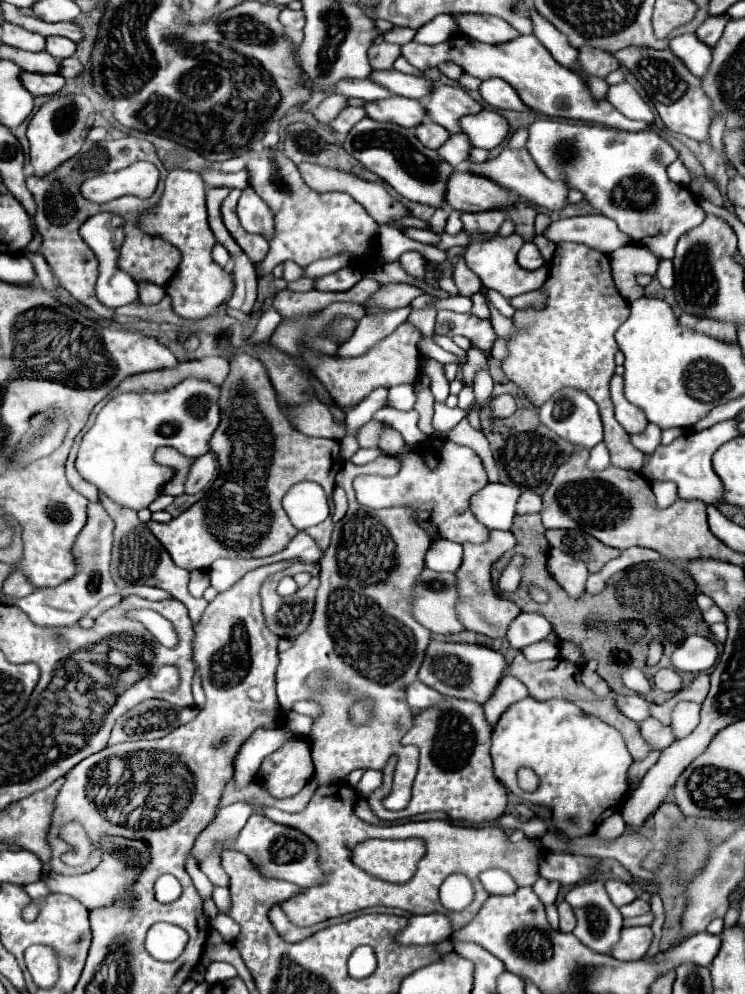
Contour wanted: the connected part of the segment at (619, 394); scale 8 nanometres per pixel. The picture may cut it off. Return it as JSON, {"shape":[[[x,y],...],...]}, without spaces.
{"shape":[[[614,375],[612,383],[610,383],[610,393],[612,393],[612,403],[616,407],[616,419],[618,423],[626,429],[628,435],[638,435],[646,429],[648,421],[642,415],[642,411],[638,411],[638,407],[634,407],[632,403],[628,403],[628,399],[624,397],[624,379]]]}

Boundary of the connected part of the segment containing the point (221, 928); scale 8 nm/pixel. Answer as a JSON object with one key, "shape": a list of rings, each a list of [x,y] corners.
{"shape":[[[216,915],[214,917],[214,921],[212,921],[214,925],[216,925],[216,931],[222,935],[222,939],[226,941],[226,943],[232,943],[236,937],[238,937],[238,933],[240,933],[240,927],[238,927],[238,923],[234,921],[234,919],[230,919],[228,915]]]}

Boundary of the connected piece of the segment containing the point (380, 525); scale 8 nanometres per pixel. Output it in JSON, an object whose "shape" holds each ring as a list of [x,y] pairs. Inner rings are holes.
{"shape":[[[380,455],[378,459],[366,465],[352,465],[346,463],[340,473],[336,475],[336,485],[342,487],[348,495],[350,509],[334,525],[330,547],[326,549],[320,563],[320,587],[318,587],[318,601],[314,607],[314,619],[310,627],[294,639],[292,647],[282,651],[280,665],[276,671],[276,691],[278,701],[286,709],[292,707],[296,701],[312,701],[320,699],[318,705],[322,707],[322,715],[314,717],[312,729],[306,735],[310,739],[312,761],[314,761],[314,779],[322,785],[334,785],[346,779],[346,775],[354,769],[382,769],[390,755],[396,753],[400,747],[400,737],[412,727],[410,707],[406,703],[404,687],[416,681],[418,667],[424,659],[424,649],[430,641],[430,631],[416,623],[410,613],[406,611],[408,599],[412,595],[412,587],[416,583],[416,575],[424,569],[424,555],[432,543],[430,533],[424,531],[416,523],[416,515],[410,507],[390,507],[390,509],[370,509],[356,501],[352,481],[358,475],[380,475],[380,477],[394,477],[402,467],[400,457],[396,455]],[[316,669],[328,669],[334,675],[330,689],[324,695],[316,695],[304,687],[304,677]],[[370,695],[374,699],[376,717],[372,723],[364,727],[356,727],[348,719],[348,707],[354,703],[356,697]]]}

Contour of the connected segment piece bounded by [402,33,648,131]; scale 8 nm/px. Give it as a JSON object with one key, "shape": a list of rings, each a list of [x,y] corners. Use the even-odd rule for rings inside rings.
{"shape":[[[456,33],[448,41],[440,45],[420,45],[420,43],[406,43],[402,47],[402,55],[408,59],[410,65],[418,67],[420,71],[426,71],[430,67],[438,67],[440,63],[452,61],[460,65],[466,73],[486,81],[492,77],[500,77],[506,83],[510,83],[520,99],[534,111],[548,115],[548,117],[564,117],[574,121],[586,121],[586,123],[600,123],[606,127],[622,129],[622,131],[644,131],[648,127],[646,121],[632,121],[624,117],[616,107],[612,107],[608,101],[594,101],[584,81],[572,73],[570,69],[562,67],[552,59],[552,55],[542,47],[542,43],[534,35],[520,35],[512,41],[490,45],[480,43],[476,39],[470,39],[468,35]]]}

